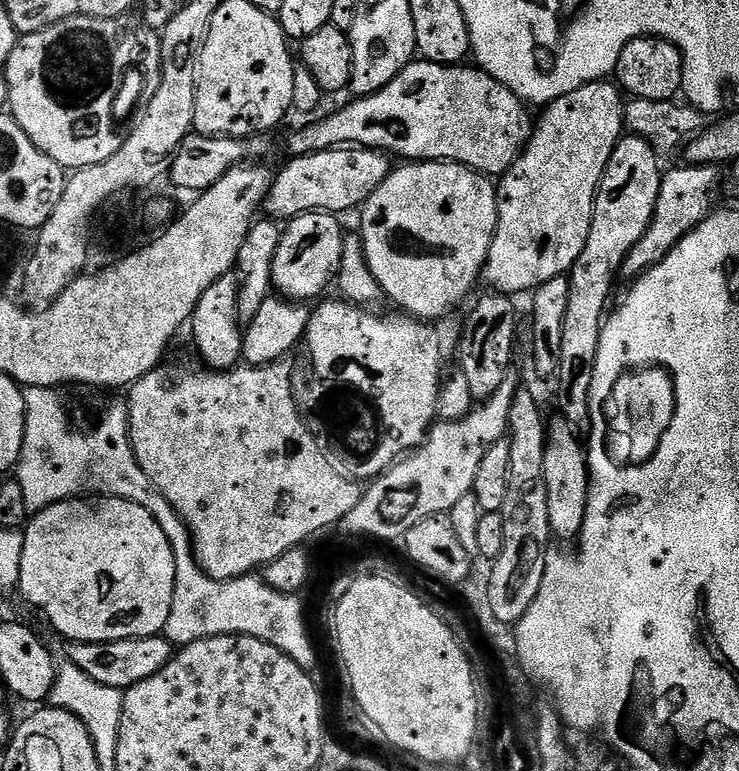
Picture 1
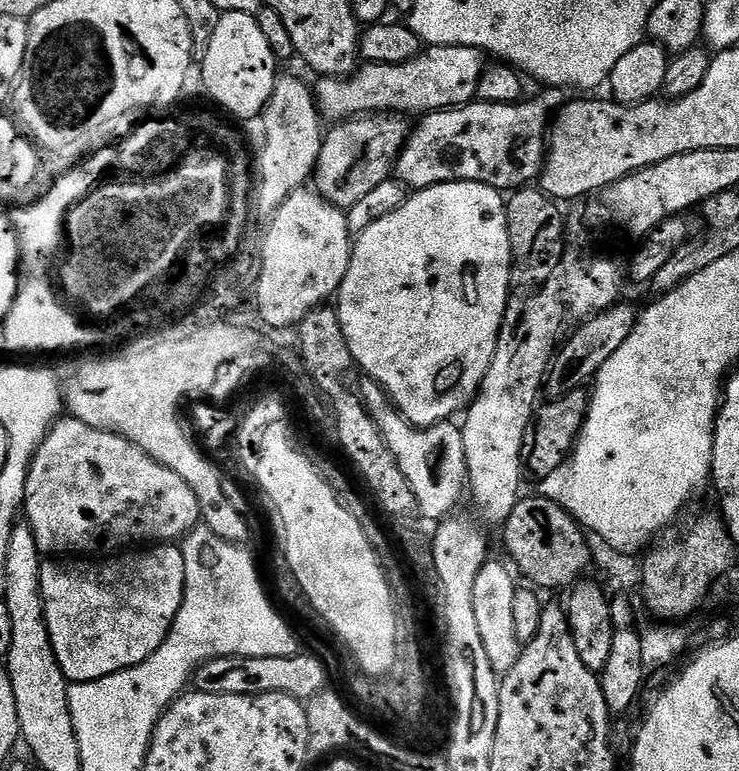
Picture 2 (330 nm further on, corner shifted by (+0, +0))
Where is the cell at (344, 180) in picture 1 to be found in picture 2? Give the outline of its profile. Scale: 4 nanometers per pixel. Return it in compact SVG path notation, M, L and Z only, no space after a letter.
M545 87L541 92L537 100L515 104L473 102L463 108L427 113L421 124L411 129L396 160L395 179L412 190L459 180L515 190L539 181L548 150L550 121L566 103L561 89Z

